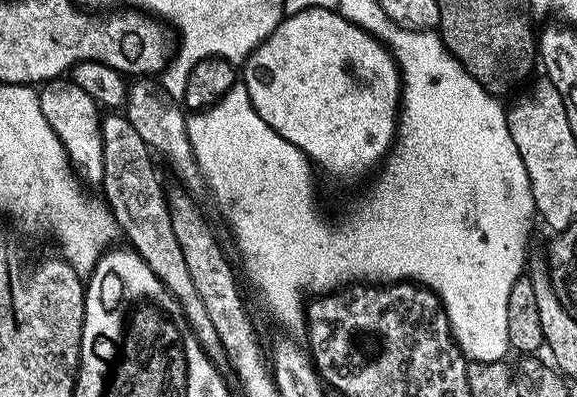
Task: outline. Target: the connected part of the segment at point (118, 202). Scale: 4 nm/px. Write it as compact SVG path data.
M111 113L107 116L109 116L108 119L102 120L105 177L101 186L102 193L107 194L106 206L112 214L118 230L120 227L127 234L127 239L131 242L128 244L142 259L151 264L153 273L157 273L157 277L171 291L171 296L179 302L183 318L187 320L188 327L195 334L196 341L203 346L203 352L211 358L211 364L221 373L230 372L229 357L221 343L220 334L217 333L216 326L209 319L208 310L205 309L204 302L201 301L200 294L193 285L189 269L185 265L185 257L182 256L182 247L177 243L175 233L173 233L171 209L169 207L163 211L163 205L169 199L167 195L159 199L159 190L164 188L164 184L159 179L158 173L149 172L148 178L139 185L141 192L138 195L131 195L133 181L130 176L150 169L151 159L153 159L152 152L137 130L133 129L133 126L122 114Z

